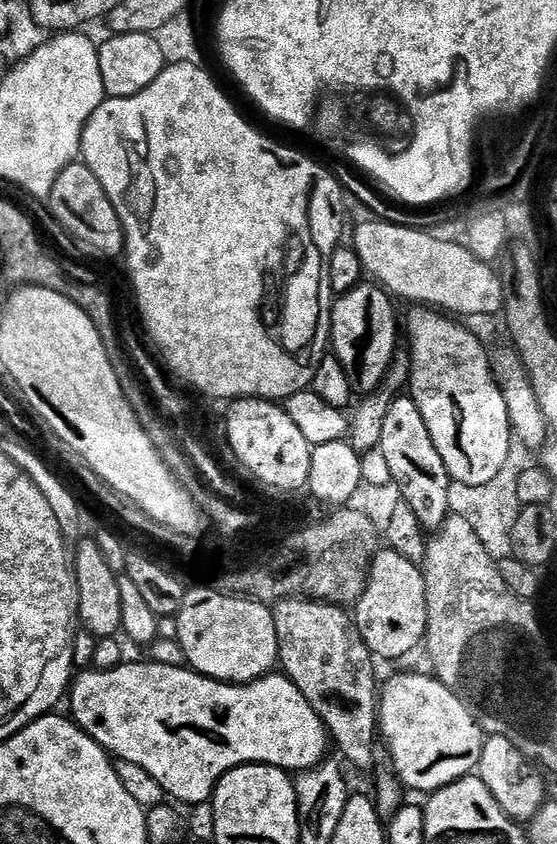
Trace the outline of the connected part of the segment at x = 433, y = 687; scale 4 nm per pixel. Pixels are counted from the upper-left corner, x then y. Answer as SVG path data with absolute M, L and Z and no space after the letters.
M404 672L401 676L392 676L383 681L382 691L378 696L378 728L382 740L392 747L392 764L396 767L395 775L405 789L413 788L416 792L431 794L463 776L471 776L479 769L482 746L486 732L480 729L481 721L471 708L461 702L435 675L419 676L416 672Z

